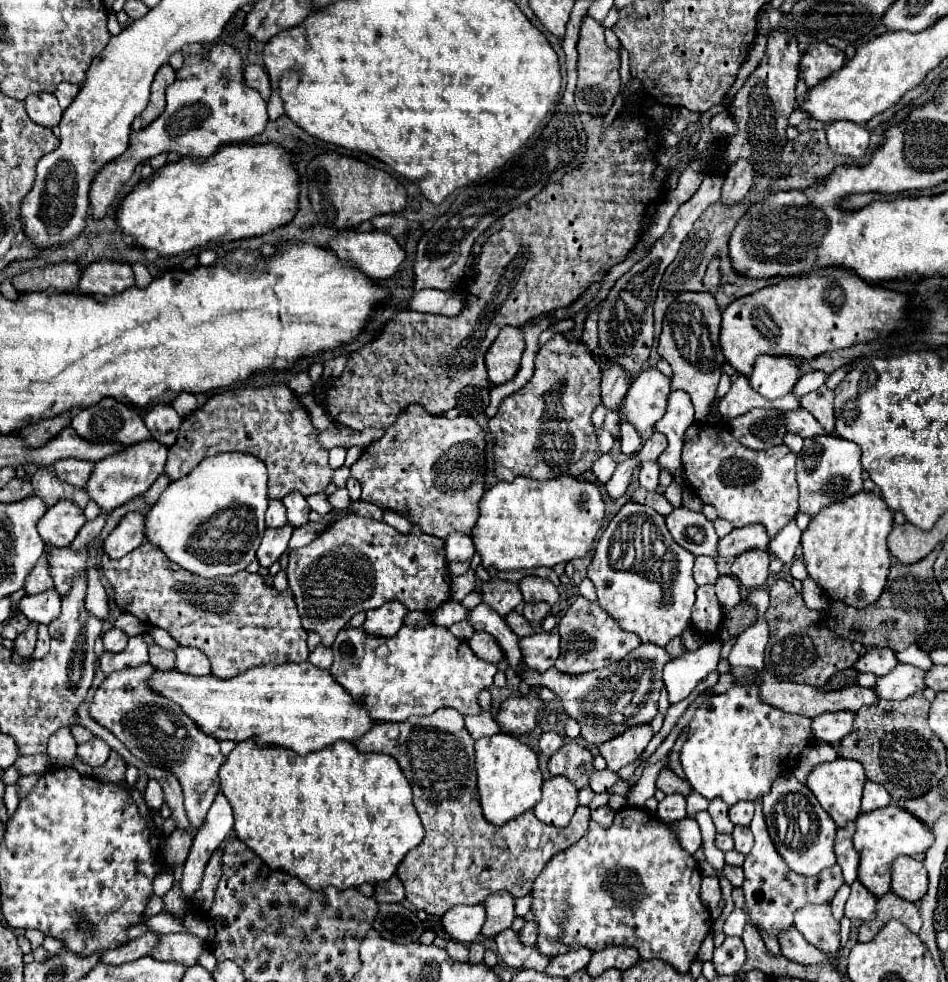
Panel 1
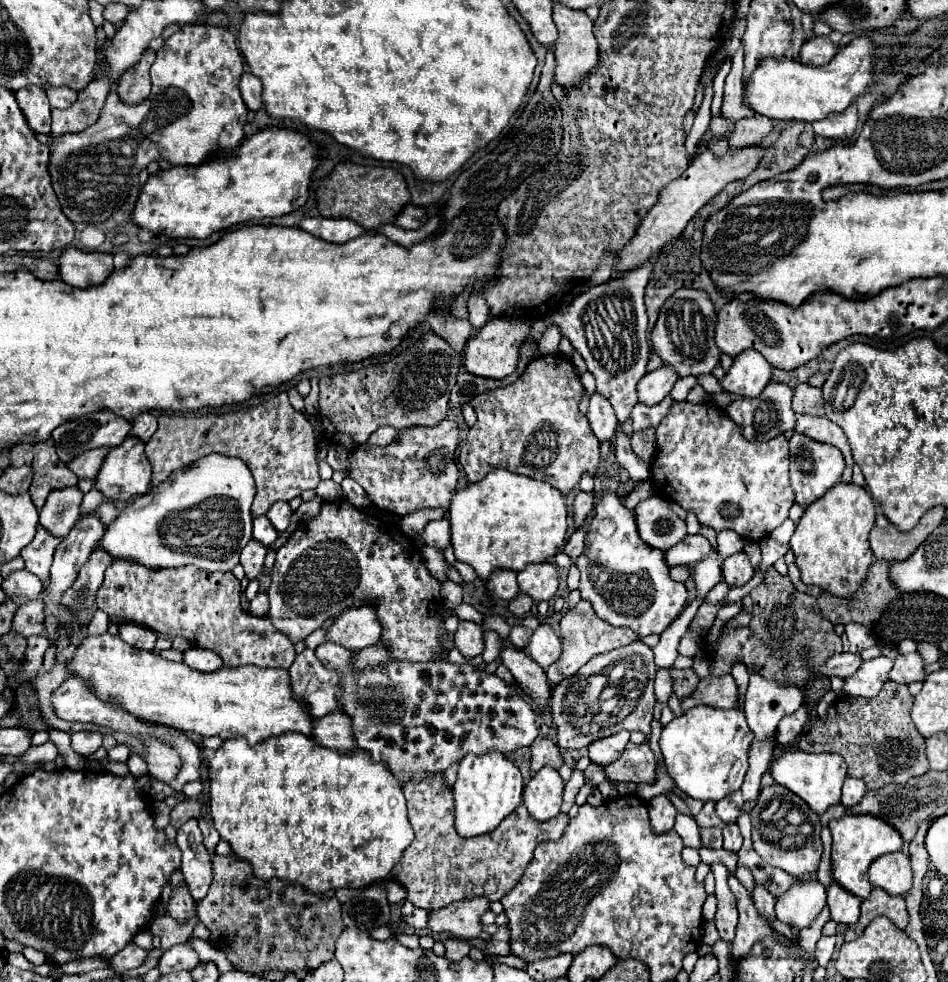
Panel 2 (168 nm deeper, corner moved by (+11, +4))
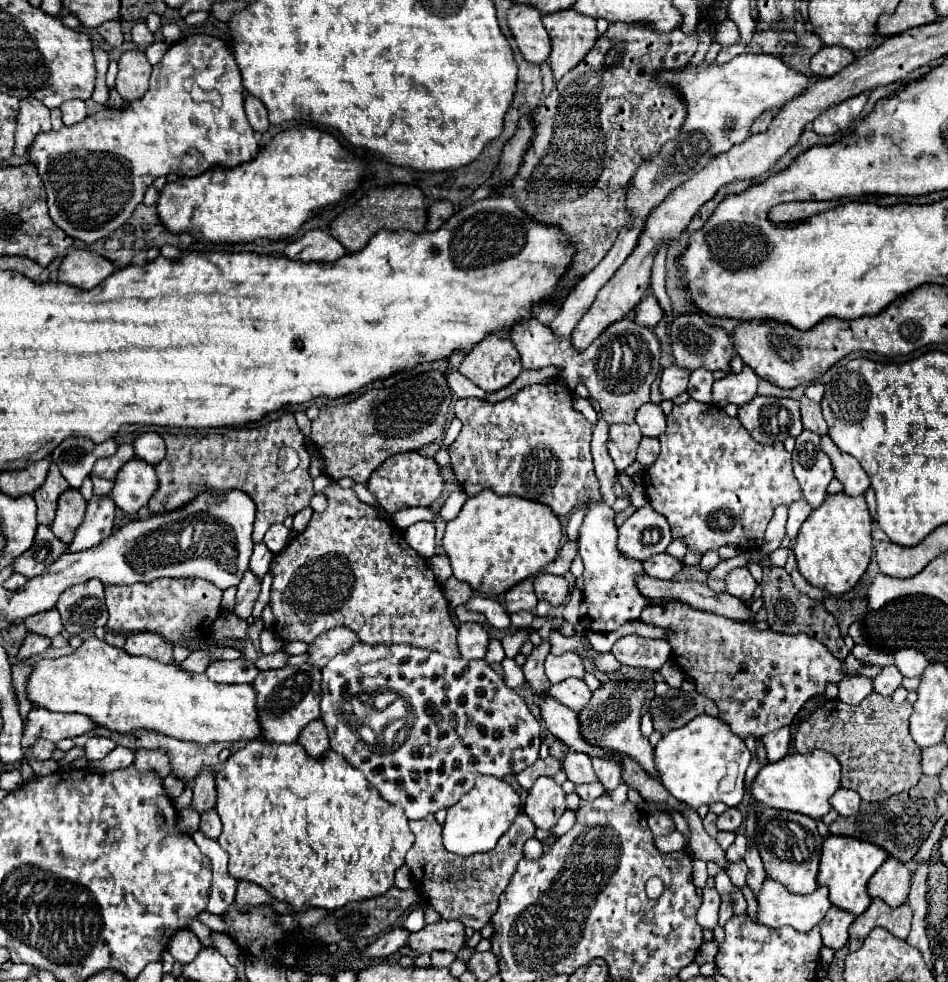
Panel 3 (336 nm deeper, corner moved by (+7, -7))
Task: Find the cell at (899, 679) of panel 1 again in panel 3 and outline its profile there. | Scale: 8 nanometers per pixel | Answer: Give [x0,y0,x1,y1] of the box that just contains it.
[837,675,873,705]

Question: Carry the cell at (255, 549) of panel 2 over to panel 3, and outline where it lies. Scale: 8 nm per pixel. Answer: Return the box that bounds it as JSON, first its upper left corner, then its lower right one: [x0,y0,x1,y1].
[235,569,261,619]

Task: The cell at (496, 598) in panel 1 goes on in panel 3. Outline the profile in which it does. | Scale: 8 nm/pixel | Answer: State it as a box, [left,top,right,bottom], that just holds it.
[505,579,537,613]

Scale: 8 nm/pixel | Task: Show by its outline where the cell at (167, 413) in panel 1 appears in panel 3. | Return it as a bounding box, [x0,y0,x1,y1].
[133,431,165,463]

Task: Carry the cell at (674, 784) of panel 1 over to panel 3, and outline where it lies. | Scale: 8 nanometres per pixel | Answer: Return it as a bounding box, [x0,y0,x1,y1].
[563,753,599,785]

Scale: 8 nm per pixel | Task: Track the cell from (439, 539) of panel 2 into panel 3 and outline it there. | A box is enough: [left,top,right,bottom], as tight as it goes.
[405,521,435,559]

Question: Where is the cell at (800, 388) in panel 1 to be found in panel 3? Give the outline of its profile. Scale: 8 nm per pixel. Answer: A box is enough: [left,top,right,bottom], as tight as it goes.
[737,395,803,445]

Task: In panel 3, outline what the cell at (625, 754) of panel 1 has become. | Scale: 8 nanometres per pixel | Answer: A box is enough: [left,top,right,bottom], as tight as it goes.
[593,755,621,791]

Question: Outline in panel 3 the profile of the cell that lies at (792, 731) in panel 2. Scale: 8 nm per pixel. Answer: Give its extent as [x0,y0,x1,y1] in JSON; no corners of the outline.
[763,727,791,761]

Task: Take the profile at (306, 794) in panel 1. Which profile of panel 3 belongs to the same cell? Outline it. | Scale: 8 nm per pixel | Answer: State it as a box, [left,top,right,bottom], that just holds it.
[217,739,413,911]

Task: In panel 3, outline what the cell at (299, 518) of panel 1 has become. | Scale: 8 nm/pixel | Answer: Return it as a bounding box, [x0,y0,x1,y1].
[263,523,289,553]

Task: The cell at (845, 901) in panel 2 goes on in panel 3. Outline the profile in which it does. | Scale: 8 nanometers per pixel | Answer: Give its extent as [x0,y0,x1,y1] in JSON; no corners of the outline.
[819,907,855,949]

